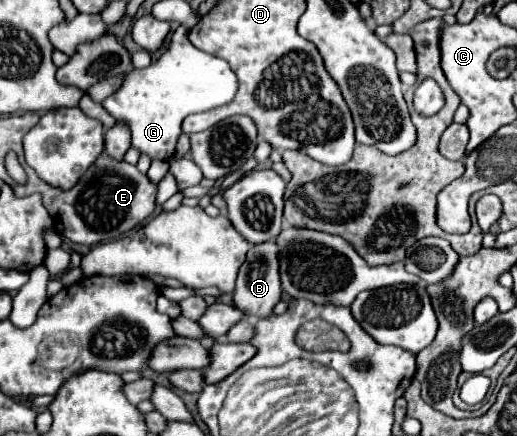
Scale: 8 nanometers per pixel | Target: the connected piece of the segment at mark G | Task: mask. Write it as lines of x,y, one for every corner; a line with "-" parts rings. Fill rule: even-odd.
183,25
171,37
169,49
149,67
135,69
127,75
121,89
103,101
103,107
121,121
131,125
131,145
151,159
169,161
175,155
175,143
181,135
181,123
187,115
203,113
233,101
239,81
227,61
195,49
187,39

